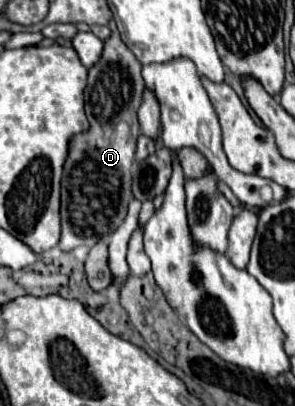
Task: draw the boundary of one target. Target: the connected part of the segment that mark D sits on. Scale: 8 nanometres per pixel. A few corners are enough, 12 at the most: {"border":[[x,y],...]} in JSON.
{"border":[[115,22],[89,70],[91,128],[61,180],[59,248],[111,234],[131,200],[145,88]]}

